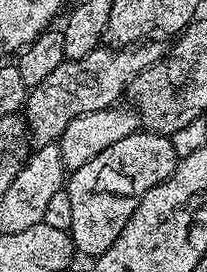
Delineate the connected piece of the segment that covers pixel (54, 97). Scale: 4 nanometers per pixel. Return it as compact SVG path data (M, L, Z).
M145 40L135 46L113 50L101 48L90 52L90 56L82 56L82 60L65 60L58 64L58 68L54 68L54 72L50 72L42 84L28 91L28 101L22 111L22 117L28 123L28 138L37 147L53 145L62 136L70 120L86 116L86 112L98 112L117 105L134 76L150 68L150 64L164 59L165 43L156 41Z

